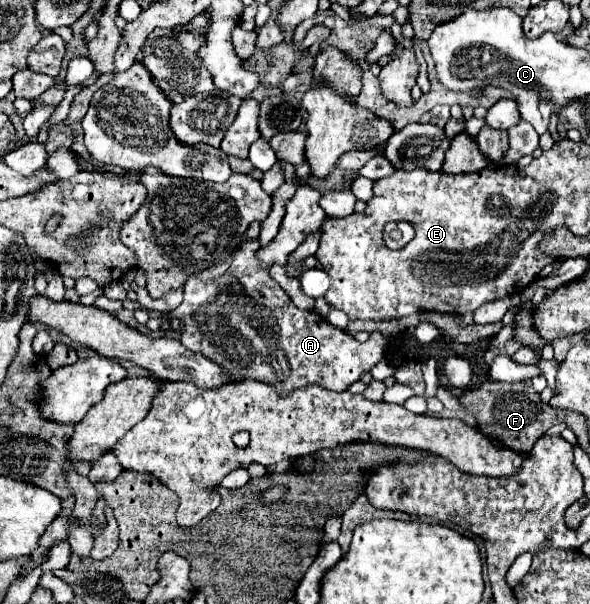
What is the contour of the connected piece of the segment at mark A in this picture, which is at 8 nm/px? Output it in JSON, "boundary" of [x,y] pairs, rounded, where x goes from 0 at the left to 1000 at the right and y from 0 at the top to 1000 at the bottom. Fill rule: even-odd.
{"boundary":[[[437,399],[414,402],[400,422],[393,442],[369,462],[339,465],[319,462],[312,472],[312,498],[292,518],[308,531],[308,568],[315,578],[366,598],[393,624],[397,631],[434,627],[451,637],[461,637],[471,651],[495,651],[502,644],[519,644],[519,637],[546,637],[559,647],[583,647],[600,631],[610,627],[617,614],[627,614],[644,594],[651,581],[651,558],[644,551],[631,551],[624,565],[610,568],[593,551],[553,535],[553,528],[532,515],[505,512],[485,482],[454,455],[454,445],[441,439],[434,429],[434,416],[441,412]]]}

